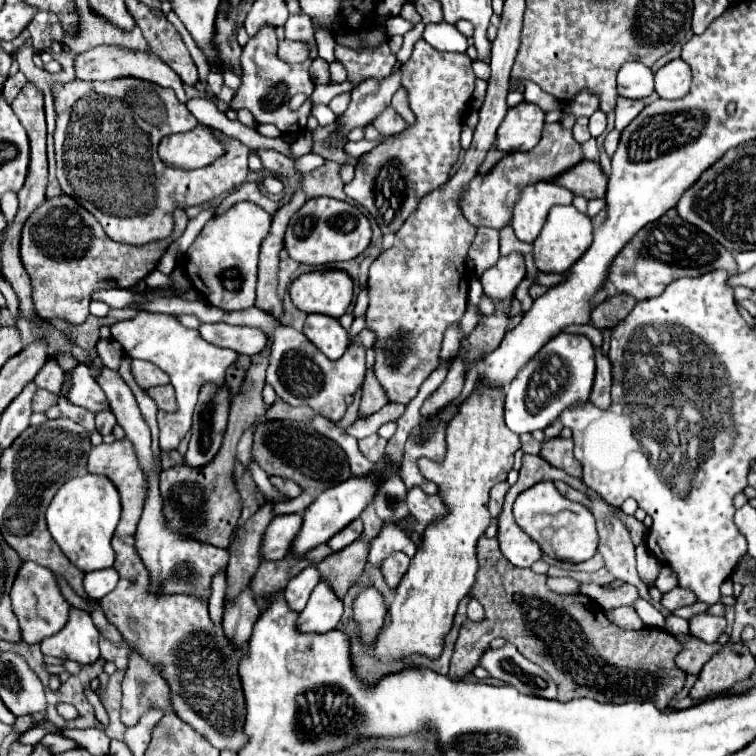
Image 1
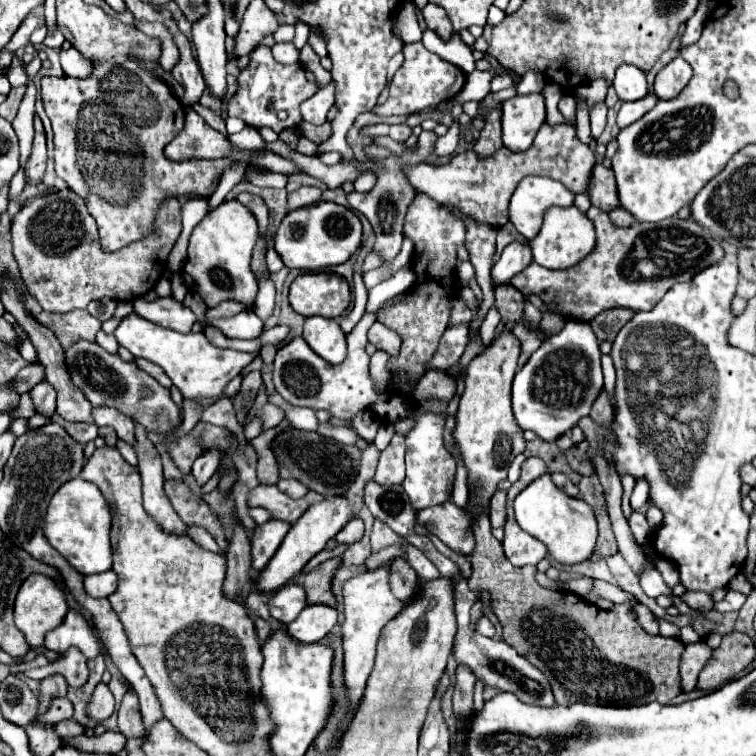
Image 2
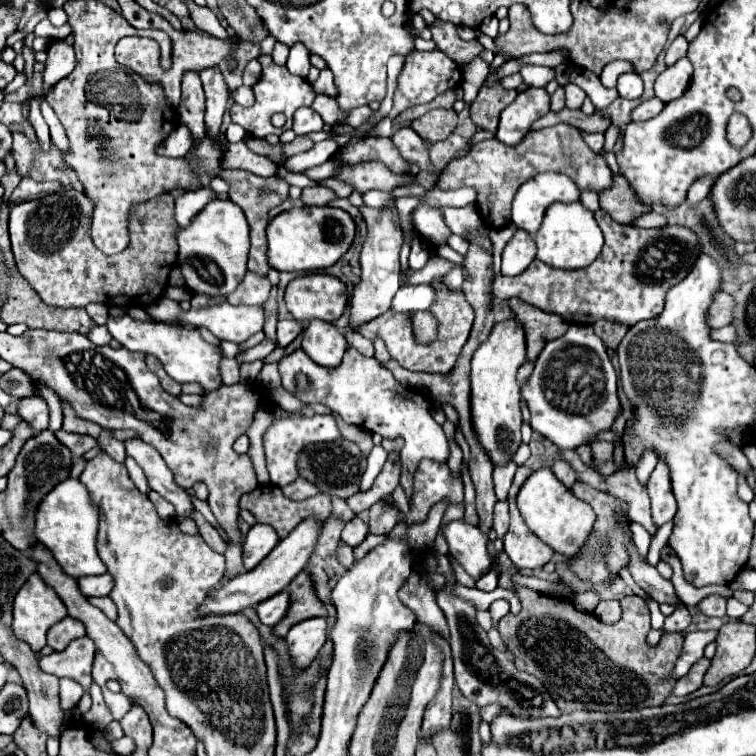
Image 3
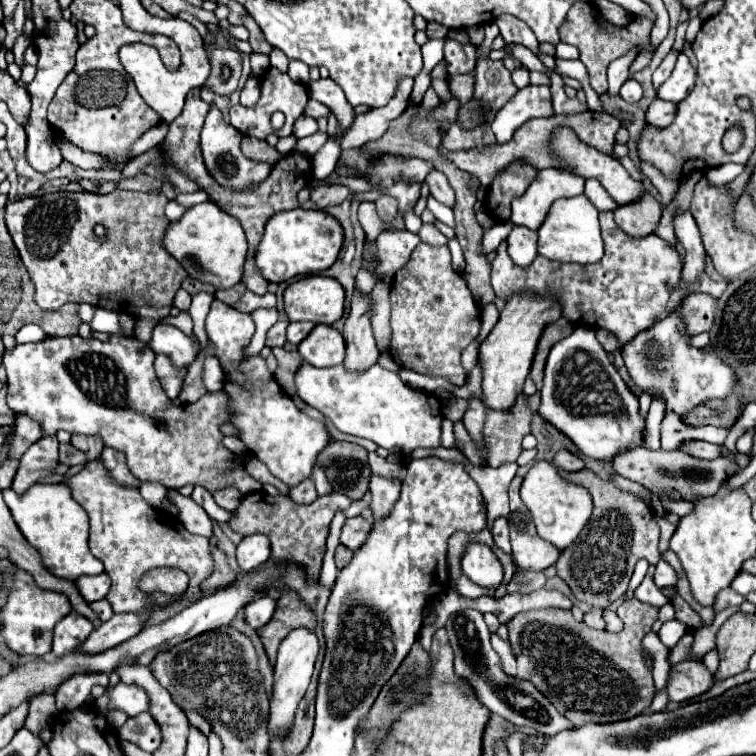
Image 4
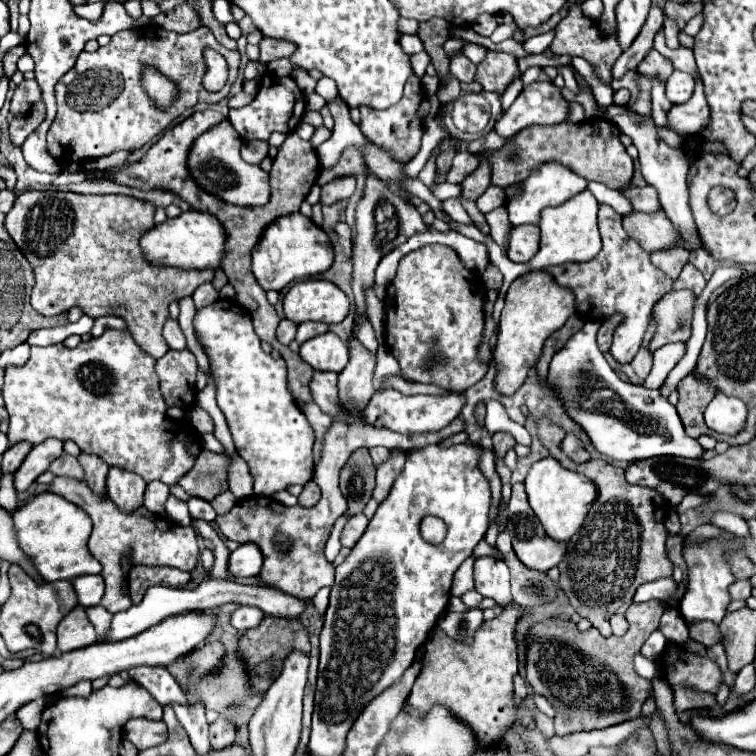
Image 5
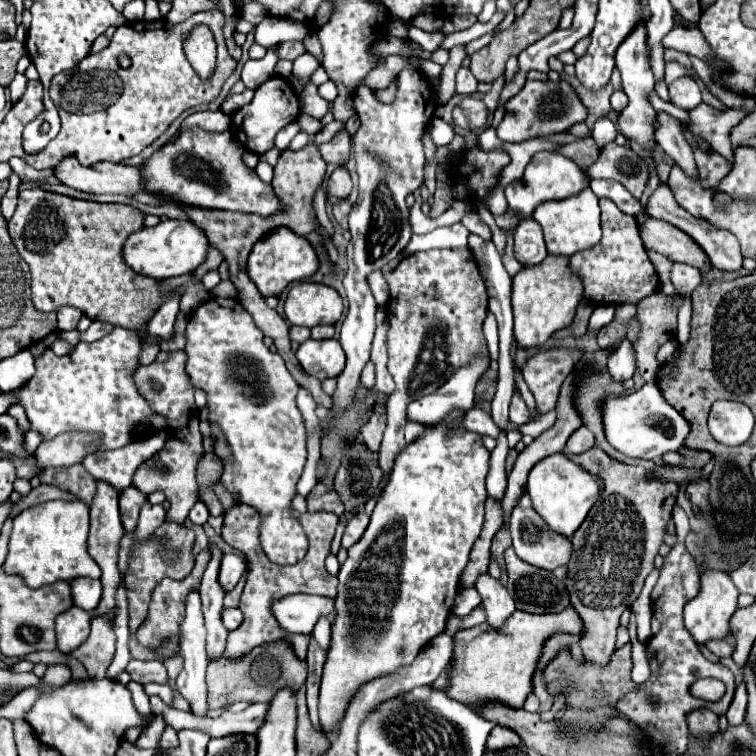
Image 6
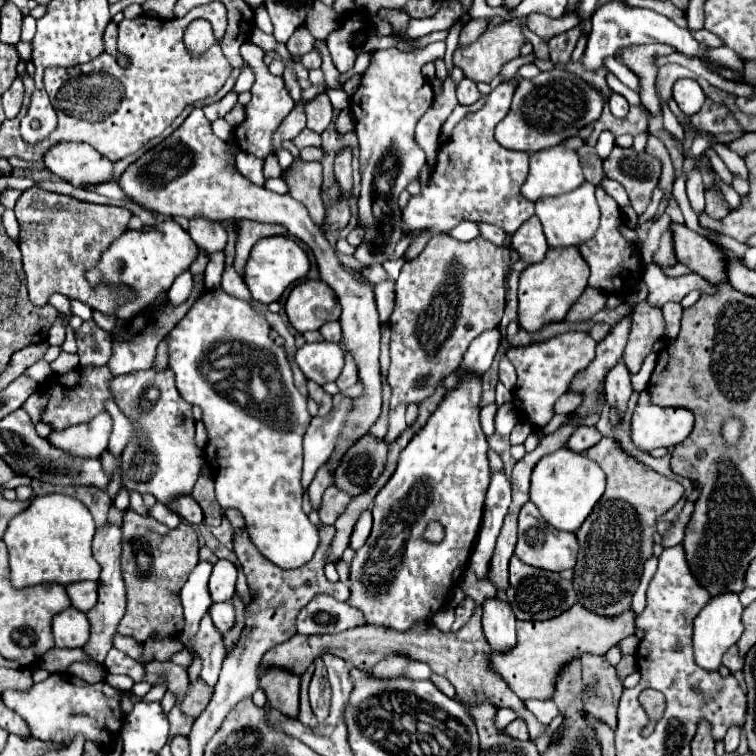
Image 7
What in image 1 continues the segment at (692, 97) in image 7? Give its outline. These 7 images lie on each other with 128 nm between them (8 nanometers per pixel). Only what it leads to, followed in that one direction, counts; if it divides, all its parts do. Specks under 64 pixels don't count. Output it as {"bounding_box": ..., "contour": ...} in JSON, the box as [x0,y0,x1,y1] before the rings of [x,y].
{"bounding_box":[656,60,692,100],"contour":[[[672,60],[656,72],[656,92],[660,98],[678,100],[690,90],[692,72],[684,60]]]}

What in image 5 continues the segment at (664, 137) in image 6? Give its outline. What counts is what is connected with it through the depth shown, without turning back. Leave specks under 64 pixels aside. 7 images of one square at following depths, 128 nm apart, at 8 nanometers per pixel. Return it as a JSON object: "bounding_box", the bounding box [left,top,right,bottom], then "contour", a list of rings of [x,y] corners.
{"bounding_box":[652,80,672,128],"contour":[[[652,80],[652,118],[656,126],[668,128],[668,108],[672,108],[672,102],[666,100],[664,94],[664,82]]]}

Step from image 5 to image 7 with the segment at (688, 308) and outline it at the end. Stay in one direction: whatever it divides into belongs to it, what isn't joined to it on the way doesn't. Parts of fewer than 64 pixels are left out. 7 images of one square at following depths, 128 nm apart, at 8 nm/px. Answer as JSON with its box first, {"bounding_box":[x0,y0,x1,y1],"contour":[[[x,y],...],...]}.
{"bounding_box":[624,302,664,374],"contour":[[[640,302],[634,306],[632,314],[632,330],[624,350],[624,364],[630,374],[638,374],[644,358],[652,352],[652,344],[656,338],[664,336],[664,318],[662,310],[650,306],[648,302]]]}

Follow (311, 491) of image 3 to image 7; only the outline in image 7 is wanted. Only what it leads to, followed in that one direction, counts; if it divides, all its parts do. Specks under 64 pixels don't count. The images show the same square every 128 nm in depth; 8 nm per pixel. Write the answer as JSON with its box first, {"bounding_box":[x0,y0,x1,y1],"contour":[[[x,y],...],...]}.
{"bounding_box":[320,484,350,526],"contour":[[[334,484],[324,492],[324,498],[322,498],[322,508],[320,508],[320,520],[322,524],[328,524],[332,526],[336,522],[336,518],[346,510],[350,502],[350,496],[346,492],[340,492]]]}

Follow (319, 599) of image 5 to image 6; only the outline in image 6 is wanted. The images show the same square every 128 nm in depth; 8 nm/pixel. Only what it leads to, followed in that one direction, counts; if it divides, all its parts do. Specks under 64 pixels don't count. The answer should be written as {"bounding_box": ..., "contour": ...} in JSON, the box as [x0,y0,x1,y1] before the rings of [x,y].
{"bounding_box":[312,618,332,652],"contour":[[[322,618],[322,620],[316,624],[314,632],[312,632],[312,636],[314,636],[316,642],[318,642],[318,646],[320,646],[324,652],[328,652],[330,640],[332,640],[332,632],[330,632],[330,626],[328,626],[328,624],[330,624],[330,622],[328,622],[326,618]]]}

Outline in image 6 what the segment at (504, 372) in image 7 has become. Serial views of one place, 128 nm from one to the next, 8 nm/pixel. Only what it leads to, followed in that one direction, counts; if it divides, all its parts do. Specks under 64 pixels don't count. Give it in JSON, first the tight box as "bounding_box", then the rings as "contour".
{"bounding_box":[484,314,498,362],"contour":[[[488,314],[484,322],[484,336],[486,336],[486,344],[488,344],[492,362],[498,362],[498,324],[496,324],[494,314]]]}

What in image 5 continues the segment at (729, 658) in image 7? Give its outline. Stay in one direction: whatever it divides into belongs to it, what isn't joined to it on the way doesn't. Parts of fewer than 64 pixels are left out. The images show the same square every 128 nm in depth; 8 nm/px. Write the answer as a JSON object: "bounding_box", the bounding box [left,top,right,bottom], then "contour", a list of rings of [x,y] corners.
{"bounding_box":[690,622,722,648],"contour":[[[696,622],[696,624],[690,624],[690,636],[704,644],[706,648],[722,642],[722,634],[720,634],[720,628],[712,622]]]}

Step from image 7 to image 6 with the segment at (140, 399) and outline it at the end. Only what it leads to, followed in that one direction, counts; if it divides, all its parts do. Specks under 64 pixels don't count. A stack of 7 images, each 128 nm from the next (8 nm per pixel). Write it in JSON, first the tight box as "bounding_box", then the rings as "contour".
{"bounding_box":[132,350,204,524],"contour":[[[182,350],[180,352],[160,352],[158,358],[150,366],[140,366],[132,374],[140,396],[144,396],[144,400],[148,400],[148,404],[152,404],[152,410],[156,414],[166,418],[170,430],[178,430],[164,442],[164,446],[160,450],[160,460],[164,460],[164,464],[168,464],[168,476],[160,476],[160,472],[158,474],[148,472],[148,462],[142,462],[132,476],[132,484],[146,496],[150,496],[152,492],[164,492],[166,500],[170,502],[166,520],[172,520],[176,524],[184,524],[190,508],[198,502],[196,466],[198,466],[200,458],[204,456],[202,436],[198,432],[200,420],[198,420],[196,404],[194,404],[194,388],[184,372],[184,362],[186,362],[186,358],[184,358]]]}

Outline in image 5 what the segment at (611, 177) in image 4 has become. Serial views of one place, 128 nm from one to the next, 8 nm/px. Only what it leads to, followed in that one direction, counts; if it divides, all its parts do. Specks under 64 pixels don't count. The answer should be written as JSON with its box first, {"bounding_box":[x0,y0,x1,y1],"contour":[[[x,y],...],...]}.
{"bounding_box":[622,186,662,212],"contour":[[[630,186],[628,190],[622,190],[622,192],[630,198],[634,210],[640,210],[640,212],[658,212],[658,210],[662,210],[660,202],[658,202],[658,192],[652,186],[644,186],[644,188]]]}

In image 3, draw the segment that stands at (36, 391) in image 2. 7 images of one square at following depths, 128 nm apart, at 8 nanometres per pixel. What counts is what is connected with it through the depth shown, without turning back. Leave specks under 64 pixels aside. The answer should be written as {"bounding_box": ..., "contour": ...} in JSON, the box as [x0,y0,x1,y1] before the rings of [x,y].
{"bounding_box":[18,396,48,434],"contour":[[[38,396],[22,398],[18,402],[18,416],[32,426],[34,434],[48,428],[48,404]]]}

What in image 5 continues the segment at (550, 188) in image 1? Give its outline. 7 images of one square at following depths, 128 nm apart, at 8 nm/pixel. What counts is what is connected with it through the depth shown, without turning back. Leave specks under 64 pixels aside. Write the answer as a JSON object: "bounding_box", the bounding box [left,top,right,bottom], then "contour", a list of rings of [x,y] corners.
{"bounding_box":[506,162,588,226],"contour":[[[544,162],[540,164],[540,168],[534,168],[530,172],[530,176],[526,180],[522,180],[522,190],[520,194],[514,194],[508,202],[506,202],[506,210],[510,216],[510,224],[512,226],[520,226],[520,224],[538,224],[540,220],[540,212],[546,206],[558,206],[562,202],[566,202],[568,198],[580,194],[582,190],[586,190],[588,182],[584,178],[580,178],[578,174],[574,174],[570,168],[558,164],[558,162]]]}

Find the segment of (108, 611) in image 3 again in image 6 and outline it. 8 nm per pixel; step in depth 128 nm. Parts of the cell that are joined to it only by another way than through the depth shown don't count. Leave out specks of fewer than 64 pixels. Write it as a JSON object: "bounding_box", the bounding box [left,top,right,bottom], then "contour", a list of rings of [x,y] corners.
{"bounding_box":[70,616,116,678],"contour":[[[106,616],[92,618],[92,632],[88,640],[70,656],[84,664],[90,678],[106,678],[106,670],[114,658],[114,642],[116,636],[110,620]]]}

